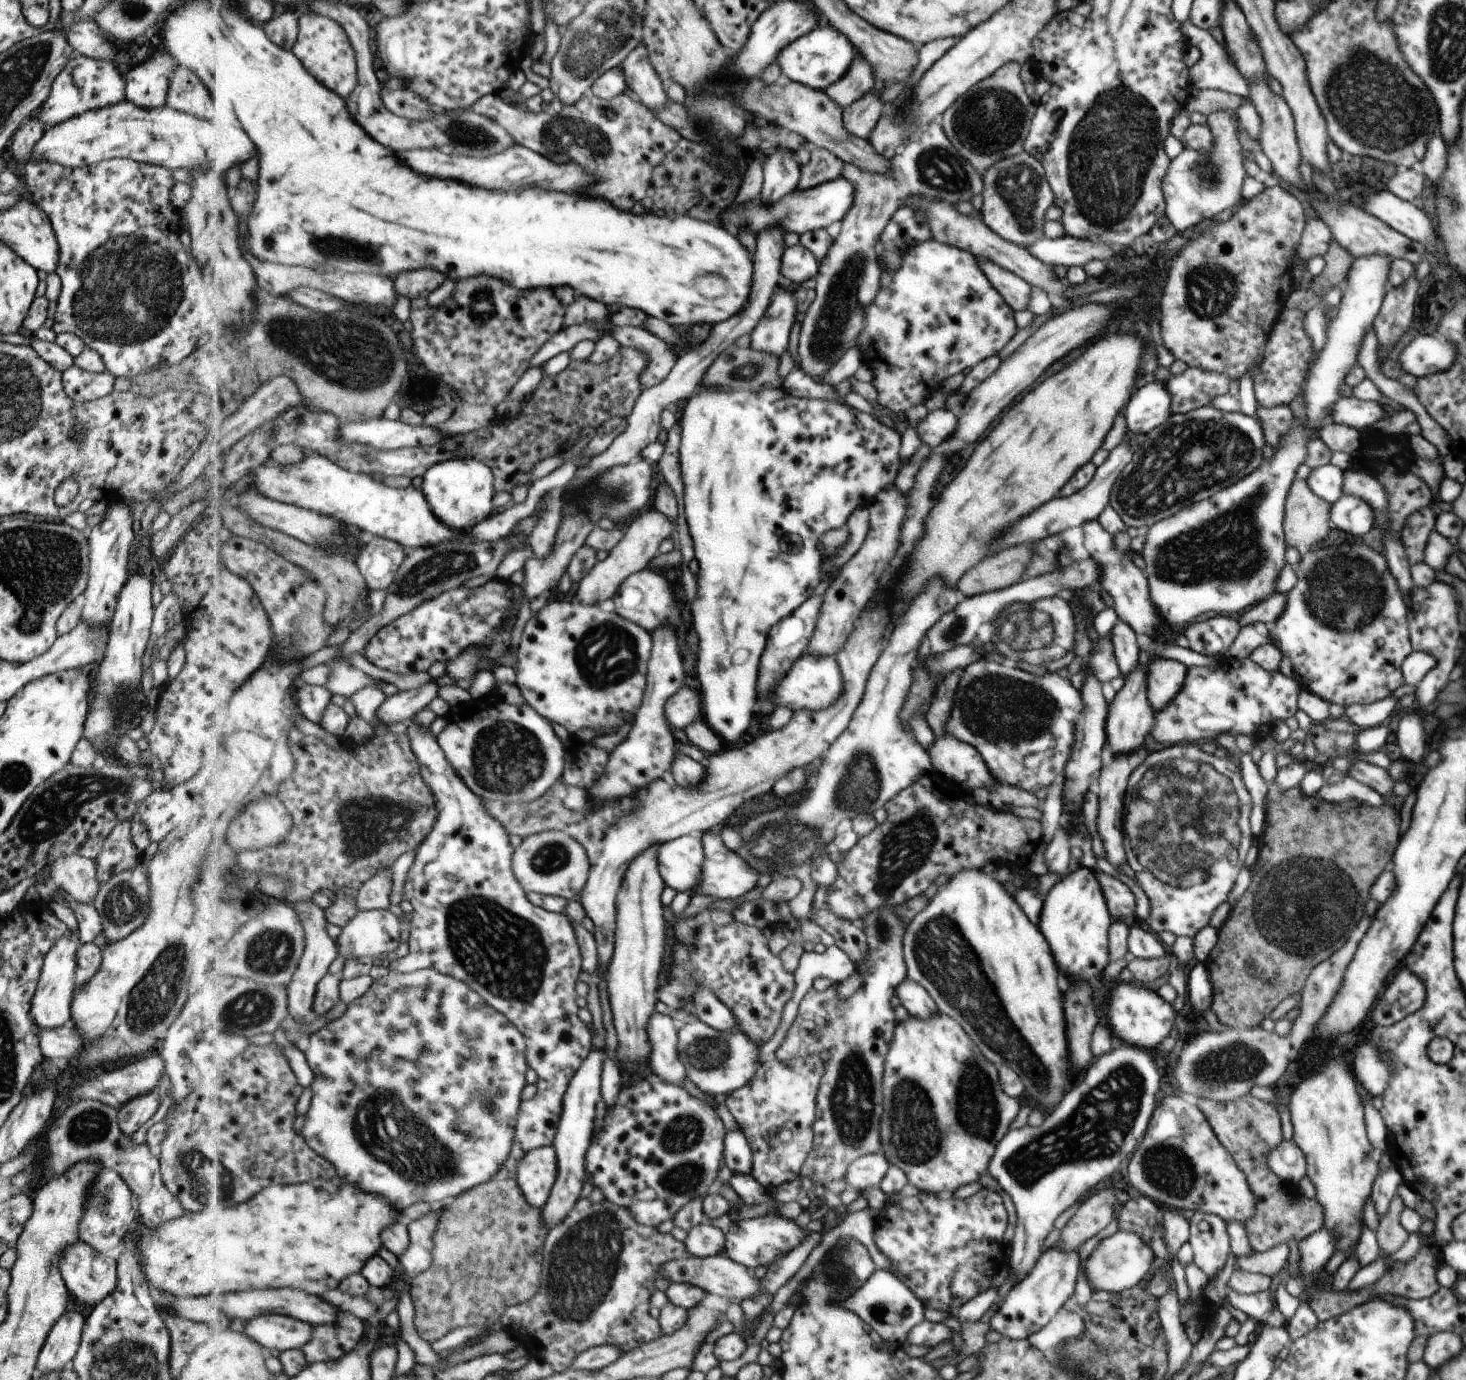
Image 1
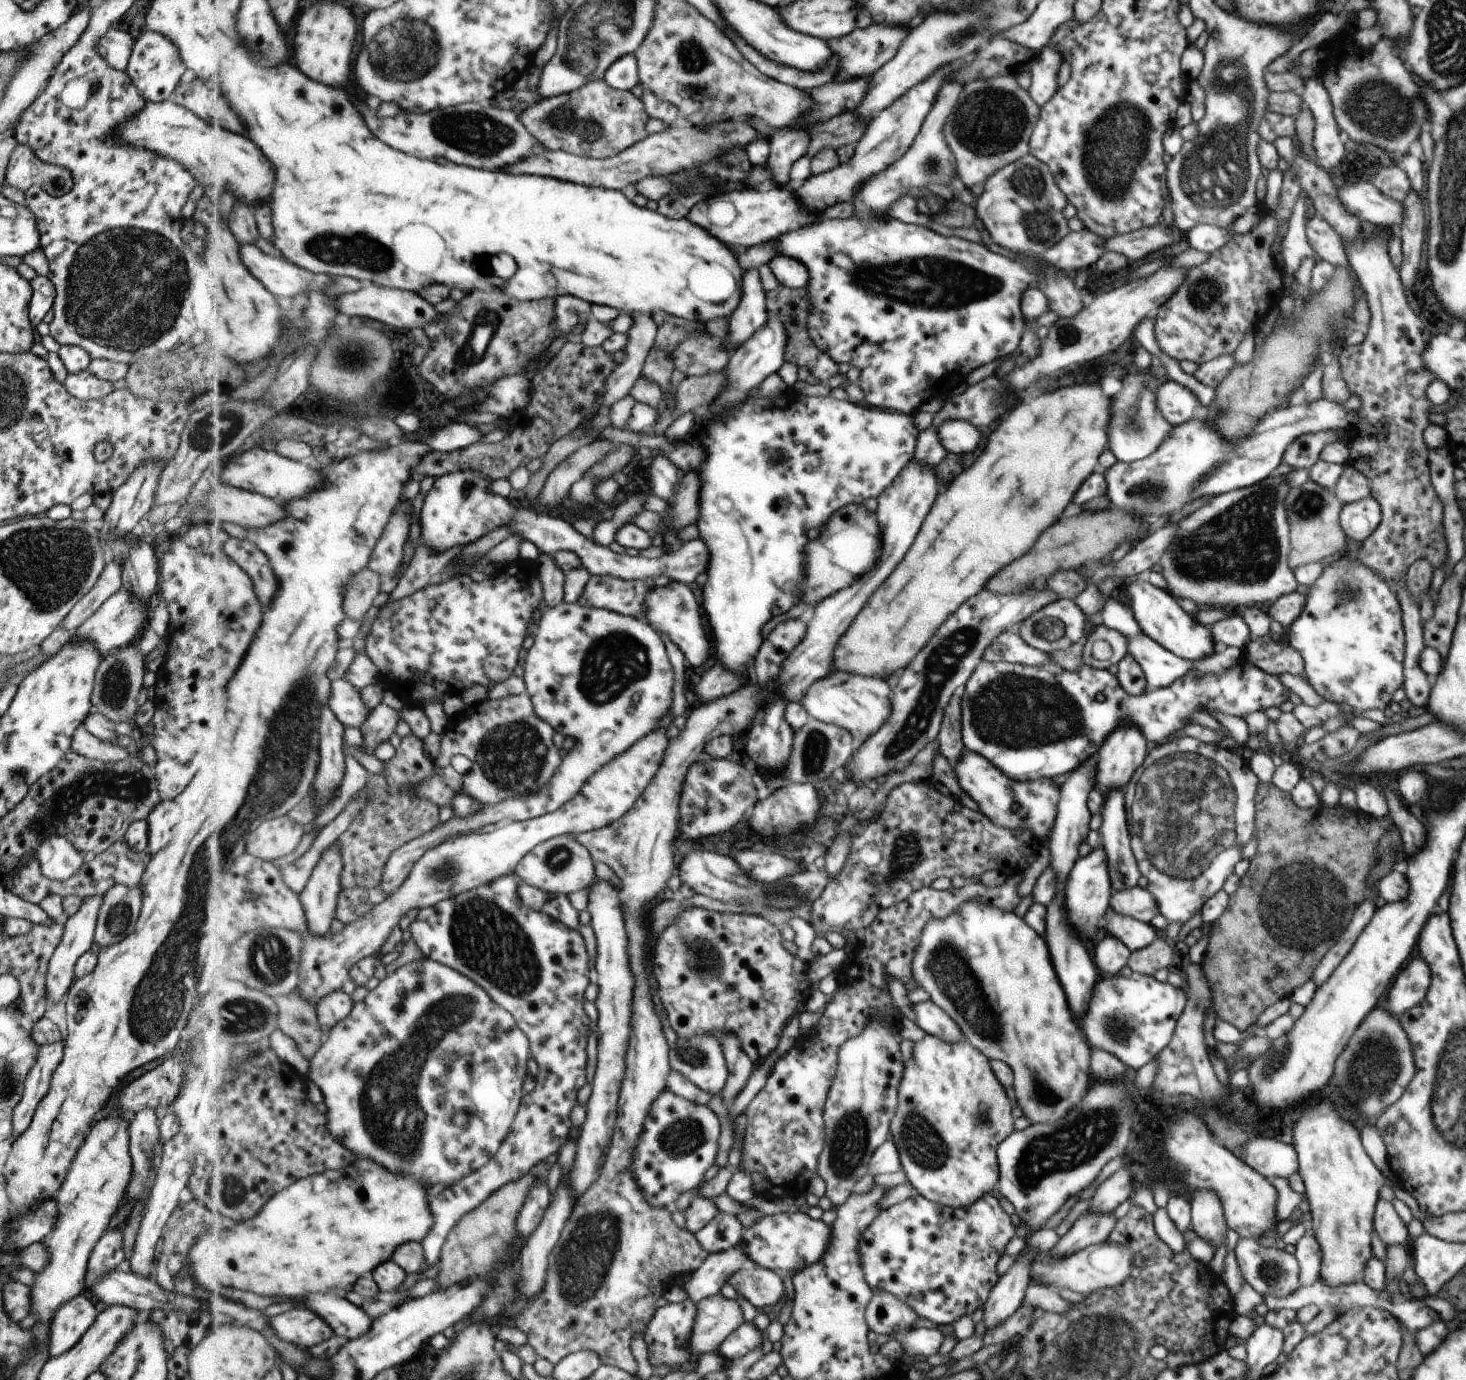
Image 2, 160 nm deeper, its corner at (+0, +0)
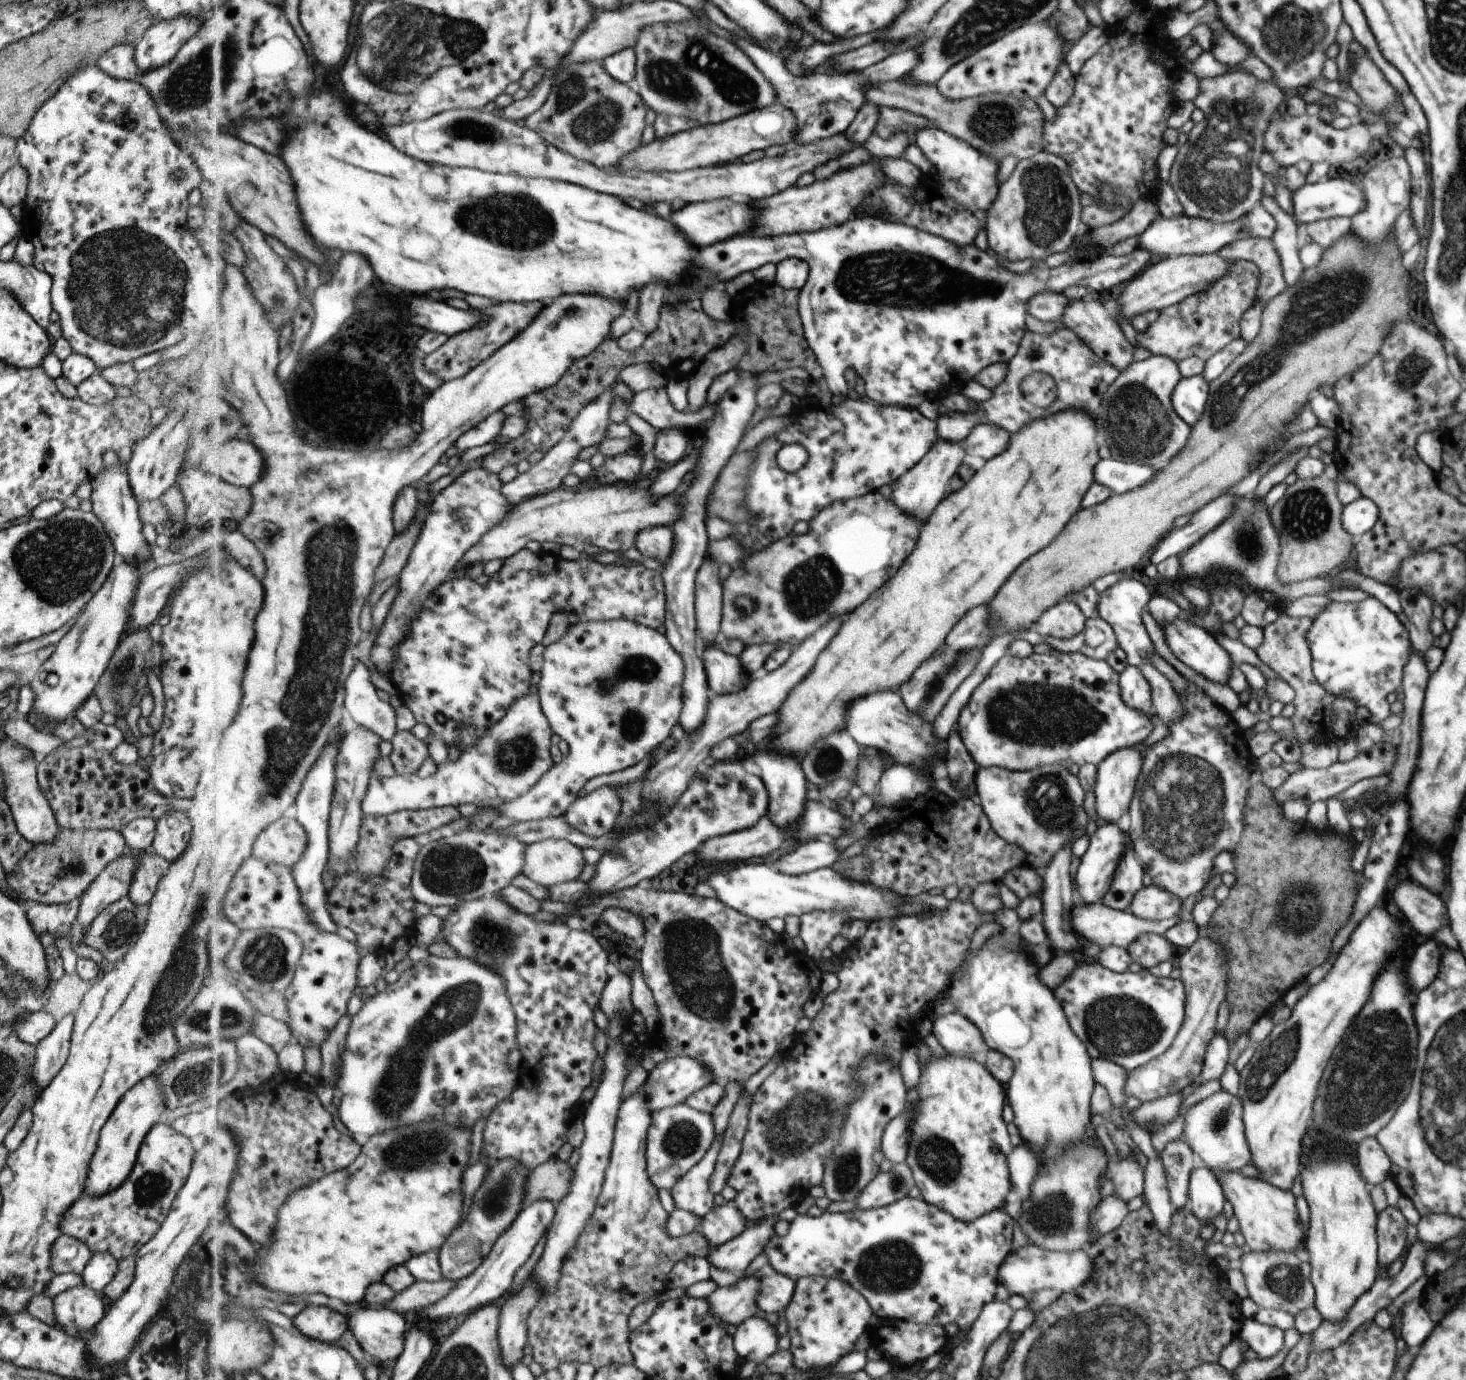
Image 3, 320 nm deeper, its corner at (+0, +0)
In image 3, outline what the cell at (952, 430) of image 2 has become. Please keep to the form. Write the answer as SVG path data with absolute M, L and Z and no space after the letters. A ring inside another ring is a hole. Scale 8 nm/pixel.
M977 424L969 430L969 434L959 442L959 446L967 456L989 460L1001 454L1007 448L1009 434L995 424Z

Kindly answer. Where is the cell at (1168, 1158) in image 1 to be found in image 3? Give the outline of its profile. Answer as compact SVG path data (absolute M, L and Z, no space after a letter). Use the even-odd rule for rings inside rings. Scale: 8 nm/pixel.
M1217 1170L1215 1175L1223 1197L1233 1208L1238 1231L1245 1240L1244 1247L1252 1252L1273 1250L1273 1252L1293 1253L1303 1240L1303 1228L1291 1192L1275 1188L1259 1178L1245 1177L1239 1170Z

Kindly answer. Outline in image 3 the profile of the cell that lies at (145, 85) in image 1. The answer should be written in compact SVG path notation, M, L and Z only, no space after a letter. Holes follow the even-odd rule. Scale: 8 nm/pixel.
M177 16L173 20L163 20L147 28L134 46L133 60L138 75L151 68L161 68L175 58L177 50L199 29L197 16Z

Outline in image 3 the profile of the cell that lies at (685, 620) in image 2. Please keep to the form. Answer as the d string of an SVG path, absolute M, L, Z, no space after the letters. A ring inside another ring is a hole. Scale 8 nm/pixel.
M709 648L705 652L707 662L707 674L709 674L709 686L717 694L733 694L741 692L747 682L749 674L743 666L739 666L739 658L731 654L723 654L719 648Z

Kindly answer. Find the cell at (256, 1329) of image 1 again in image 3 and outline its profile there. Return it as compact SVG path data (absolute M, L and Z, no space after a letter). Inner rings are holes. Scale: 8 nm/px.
M339 1304L307 1306L293 1319L295 1328L303 1335L319 1342L339 1342L345 1332L349 1332L349 1318Z

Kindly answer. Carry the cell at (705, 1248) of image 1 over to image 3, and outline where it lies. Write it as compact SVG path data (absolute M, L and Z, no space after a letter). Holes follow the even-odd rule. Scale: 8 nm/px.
M734 1203L716 1206L702 1220L702 1234L710 1244L720 1247L746 1232L747 1219Z

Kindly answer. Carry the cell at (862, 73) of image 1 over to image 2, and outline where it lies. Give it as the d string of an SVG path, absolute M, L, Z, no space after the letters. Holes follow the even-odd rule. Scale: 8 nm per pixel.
M873 24L865 30L855 30L851 36L829 40L831 48L841 56L841 76L855 78L875 74L875 70L891 60L907 36L909 30L903 25L897 28Z

